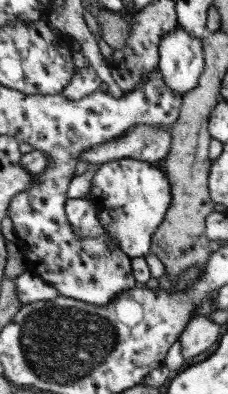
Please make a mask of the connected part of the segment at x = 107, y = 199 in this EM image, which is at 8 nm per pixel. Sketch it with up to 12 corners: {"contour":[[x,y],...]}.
{"contour":[[101,164],[89,196],[130,259],[151,253],[171,197],[163,168]]}

